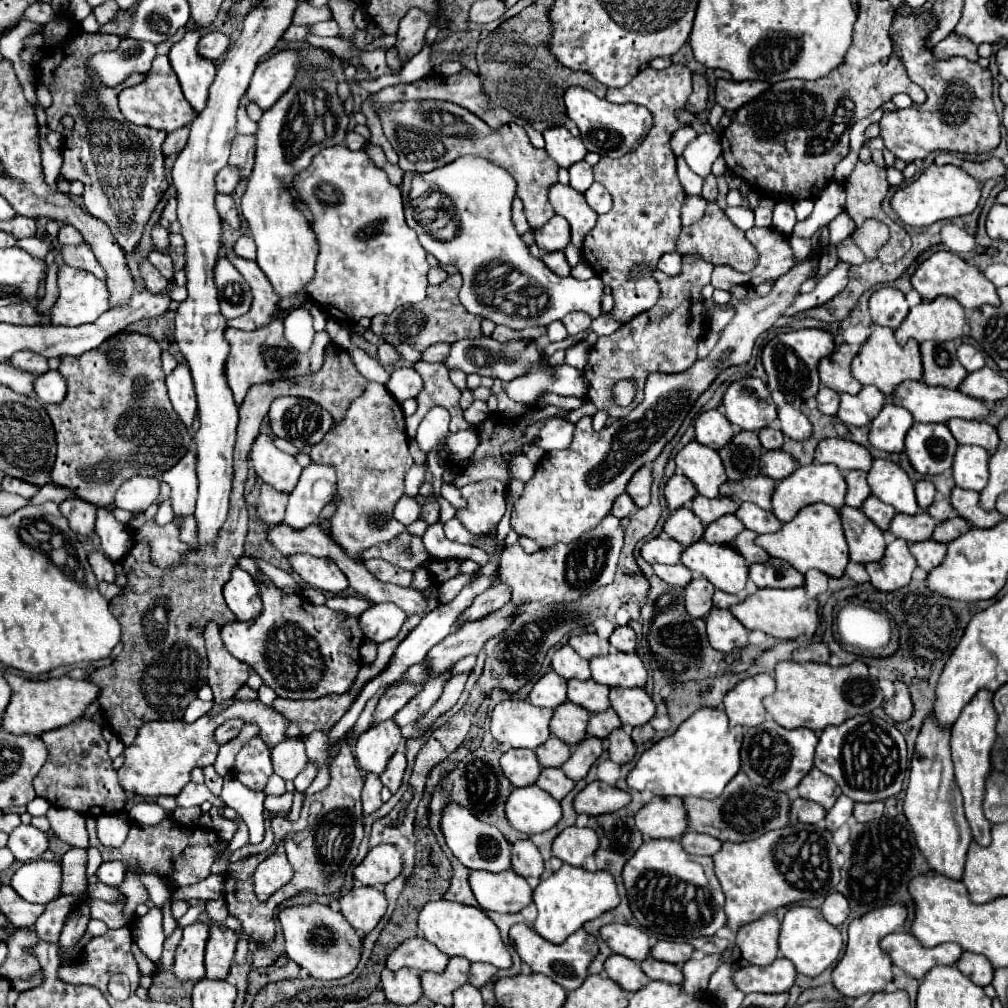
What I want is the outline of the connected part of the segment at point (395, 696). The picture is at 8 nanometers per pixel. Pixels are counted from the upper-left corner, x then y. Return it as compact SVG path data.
M400 684L400 686L390 686L386 690L386 694L380 698L374 714L372 714L372 722L370 726L376 726L380 722L386 722L390 720L410 698L414 698L414 694L418 694L418 690L422 688L420 686L414 686L414 684Z

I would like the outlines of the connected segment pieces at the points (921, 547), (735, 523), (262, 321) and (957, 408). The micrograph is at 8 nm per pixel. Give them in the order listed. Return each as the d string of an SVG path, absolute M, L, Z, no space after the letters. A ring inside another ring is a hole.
M926 540L926 542L918 542L918 544L910 544L910 552L916 558L918 566L924 568L926 572L930 572L932 568L942 564L942 560L946 556L946 546L934 542L934 540Z
M728 514L726 518L718 518L718 522L712 522L706 526L706 532L704 532L704 540L708 544L732 544L734 538L744 530L742 522L734 516L734 514Z
M232 248L228 250L228 260L238 268L238 272L244 276L244 280L250 284L254 302L246 316L240 316L236 320L230 320L228 326L240 328L240 330L256 330L262 326L268 326L274 316L280 312L280 296L272 290L272 284L268 282L266 274L258 268L256 262L244 262L244 258L234 258Z
M904 382L902 388L908 388L904 394L894 394L894 402L910 410L916 422L930 422L930 424L946 424L952 418L962 418L962 420L984 420L990 414L990 408L986 402L972 398L968 394L962 394L960 390L946 390L938 386L928 386L924 382Z

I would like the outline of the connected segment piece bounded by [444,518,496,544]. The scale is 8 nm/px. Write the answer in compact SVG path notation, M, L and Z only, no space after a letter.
M452 518L450 522L446 522L444 524L444 532L446 532L446 538L448 540L456 540L456 542L462 542L462 544L468 544L468 542L472 542L472 540L478 540L478 538L494 538L496 536L496 530L492 530L490 534L484 534L484 536L474 536L474 534L468 534L468 530L456 520L456 518Z

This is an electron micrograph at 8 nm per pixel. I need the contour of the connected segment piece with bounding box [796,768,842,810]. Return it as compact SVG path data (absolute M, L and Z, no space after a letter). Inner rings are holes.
M812 768L804 778L802 782L798 784L796 788L796 794L806 798L806 800L812 800L812 802L818 802L820 806L824 806L826 810L830 806L834 806L836 798L842 794L838 790L838 784L826 776L824 772L820 772L818 768Z

